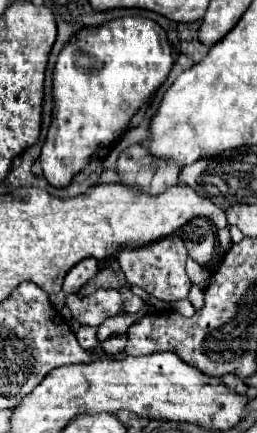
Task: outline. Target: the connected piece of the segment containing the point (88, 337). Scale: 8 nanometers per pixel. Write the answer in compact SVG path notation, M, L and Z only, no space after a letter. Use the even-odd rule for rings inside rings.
M81 326L77 333L77 340L85 350L95 350L99 348L99 342L95 338L95 328L91 326Z

